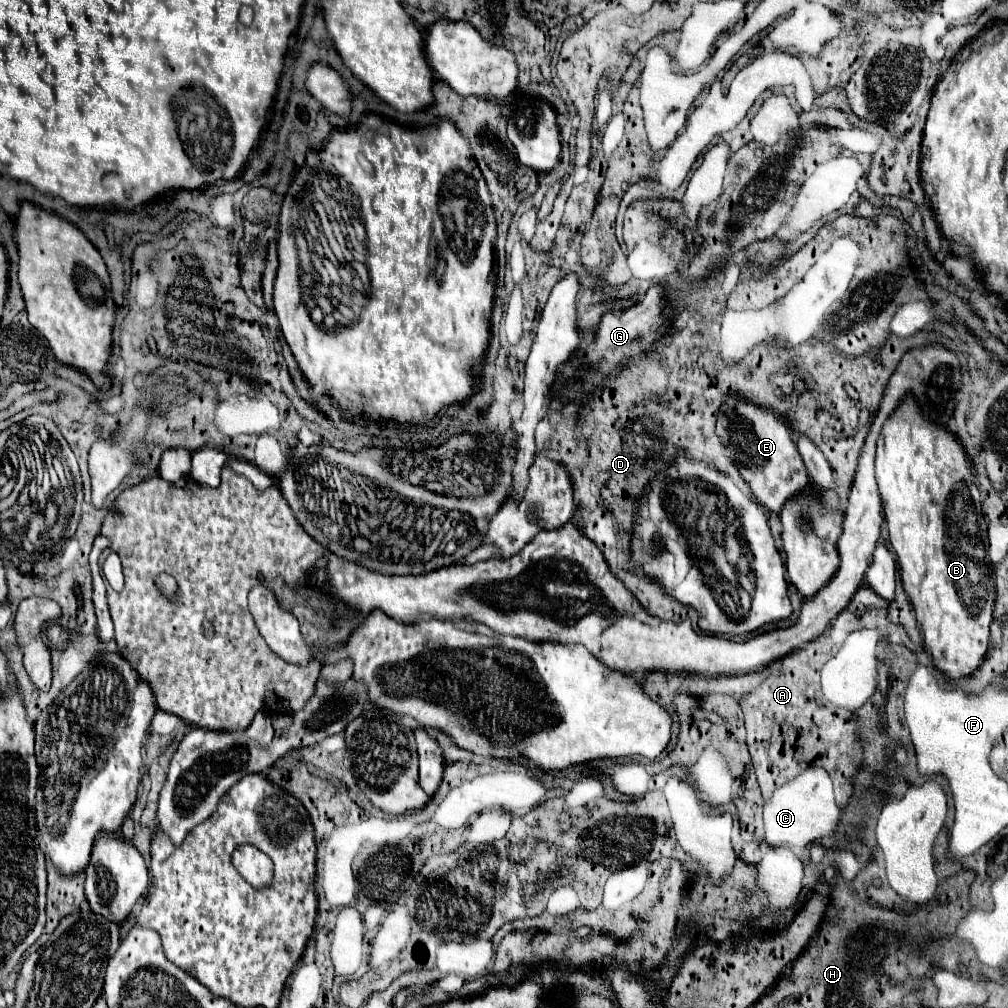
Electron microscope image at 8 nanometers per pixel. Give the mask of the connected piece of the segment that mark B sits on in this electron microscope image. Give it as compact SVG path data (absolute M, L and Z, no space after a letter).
M905 397L903 403L899 405L899 409L893 413L893 417L887 419L887 425L883 425L883 433L881 433L881 441L877 445L877 457L875 457L875 477L877 477L877 485L879 485L879 493L885 505L885 521L887 521L887 529L889 529L889 541L893 545L895 557L897 557L897 565L899 565L899 573L901 573L901 581L903 581L903 589L905 595L909 597L913 609L915 609L915 617L917 623L921 627L923 633L923 645L925 651L931 655L933 665L945 673L947 679L961 679L961 677L969 677L975 673L975 669L983 663L983 659L987 657L987 649L989 649L989 625L993 621L993 603L995 603L995 577L993 577L993 563L989 559L989 541L987 541L987 523L983 521L983 511L981 511L981 495L979 495L979 479L973 473L971 461L963 449L963 445L957 441L955 435L947 433L943 427L927 421L921 413L919 407L913 403L913 397Z

